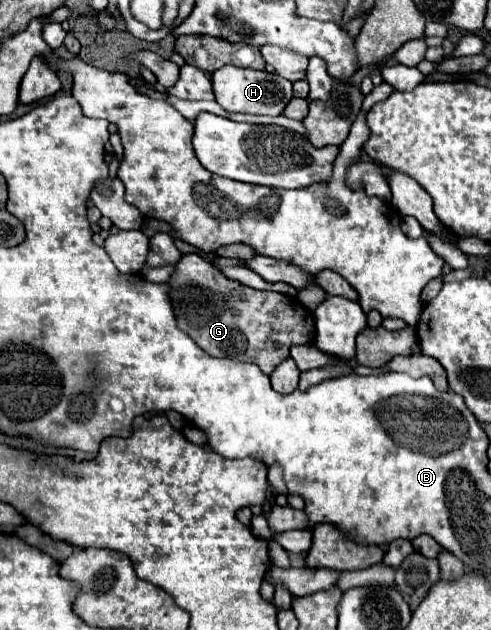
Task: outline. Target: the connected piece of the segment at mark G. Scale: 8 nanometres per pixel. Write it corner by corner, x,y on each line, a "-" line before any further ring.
185,253
169,283
179,329
211,357
255,363
269,375
289,355
291,345
305,345
315,337
313,313
297,299
275,291
257,291
231,281
199,253

